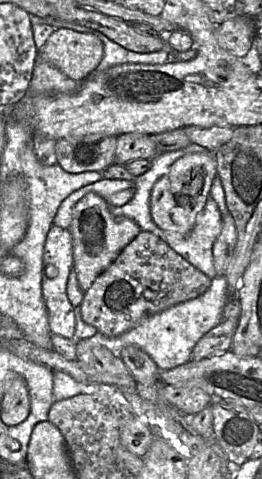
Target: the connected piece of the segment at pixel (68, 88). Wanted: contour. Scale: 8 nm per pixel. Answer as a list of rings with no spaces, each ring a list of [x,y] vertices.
[[[39,50],[39,55],[37,57],[33,74],[32,74],[32,81],[31,81],[31,91],[34,91],[35,93],[48,93],[48,94],[72,94],[78,91],[80,87],[81,82],[76,82],[73,80],[70,80],[63,76],[54,66],[46,62],[40,57],[40,50]]]

